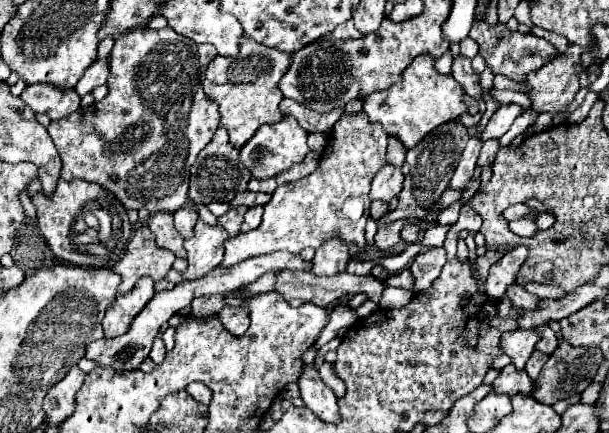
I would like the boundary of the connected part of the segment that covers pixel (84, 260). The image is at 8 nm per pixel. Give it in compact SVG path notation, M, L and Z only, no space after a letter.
M62 181L58 183L58 189L54 195L46 197L44 193L38 193L32 201L36 205L36 213L38 213L38 227L42 231L42 235L46 237L54 257L58 257L60 261L68 263L68 265L78 265L78 267L88 267L88 269L98 269L98 267L106 267L108 265L108 259L102 259L102 257L92 257L92 255L84 255L84 253L78 253L72 249L72 239L70 239L70 231L72 231L72 225L76 223L80 211L84 209L84 205L88 201L98 201L98 198L103 194L103 188L96 183L86 183L86 181Z

